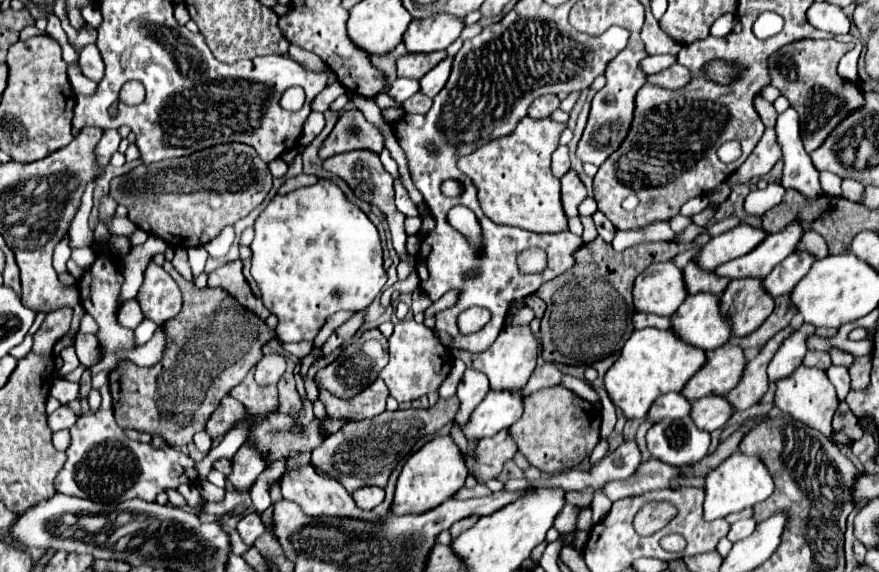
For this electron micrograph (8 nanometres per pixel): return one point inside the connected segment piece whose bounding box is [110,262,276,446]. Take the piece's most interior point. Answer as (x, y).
(214, 342)

